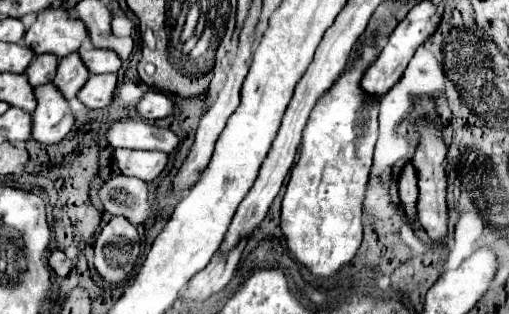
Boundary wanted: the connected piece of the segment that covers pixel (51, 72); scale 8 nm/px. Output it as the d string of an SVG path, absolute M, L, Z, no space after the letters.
M48 53L36 55L32 59L32 63L28 65L28 69L26 69L24 75L28 77L28 83L32 87L44 85L44 83L50 83L52 77L56 75L56 65L58 65L58 57L52 57Z

